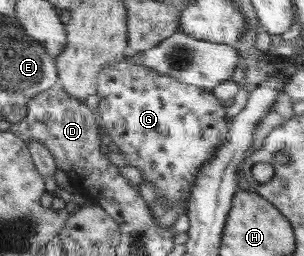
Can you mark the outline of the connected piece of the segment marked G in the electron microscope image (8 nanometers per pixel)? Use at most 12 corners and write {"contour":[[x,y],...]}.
{"contour":[[132,62],[98,74],[102,133],[164,209],[228,141],[212,90]]}

